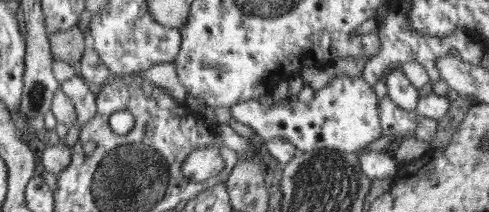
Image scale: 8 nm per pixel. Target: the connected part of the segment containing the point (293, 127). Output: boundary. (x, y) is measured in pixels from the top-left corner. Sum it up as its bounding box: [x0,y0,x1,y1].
[230,76,382,154]

